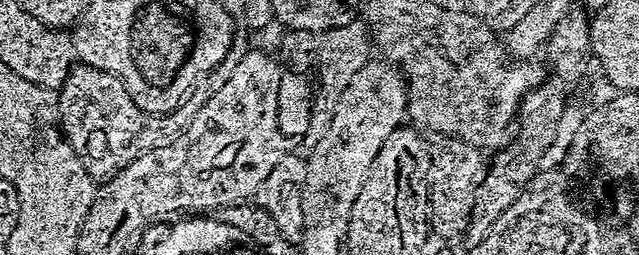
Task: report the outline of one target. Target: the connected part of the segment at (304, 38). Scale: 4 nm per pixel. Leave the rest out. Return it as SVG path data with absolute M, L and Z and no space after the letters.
M339 25L321 32L313 31L289 31L283 36L281 53L285 57L284 62L294 70L308 72L313 69L320 81L317 93L318 106L325 113L332 112L336 103L340 101L349 80L357 75L361 67L365 67L369 60L367 45L369 49L369 37L362 26Z

